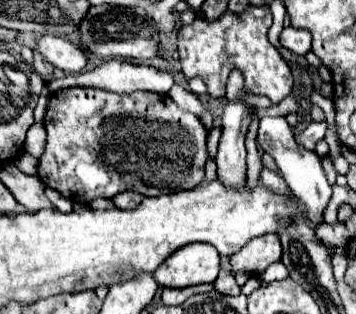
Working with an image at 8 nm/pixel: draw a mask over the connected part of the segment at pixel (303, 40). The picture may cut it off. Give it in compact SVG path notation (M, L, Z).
M283 28L281 38L279 38L281 46L289 48L295 54L307 54L311 50L311 34L309 30L299 30L299 28Z

